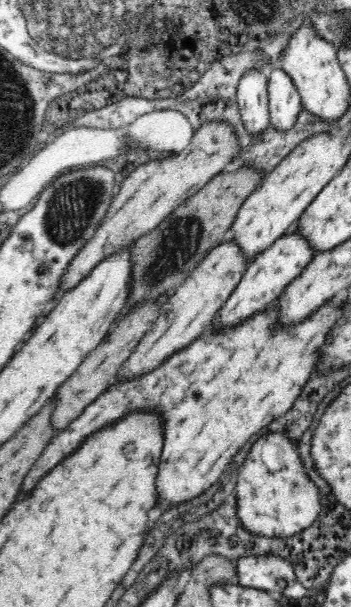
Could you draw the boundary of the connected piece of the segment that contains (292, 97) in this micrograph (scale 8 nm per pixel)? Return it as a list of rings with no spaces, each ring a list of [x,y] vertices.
[[[273,69],[267,84],[271,125],[287,131],[296,122],[303,104],[290,75],[283,69]]]

